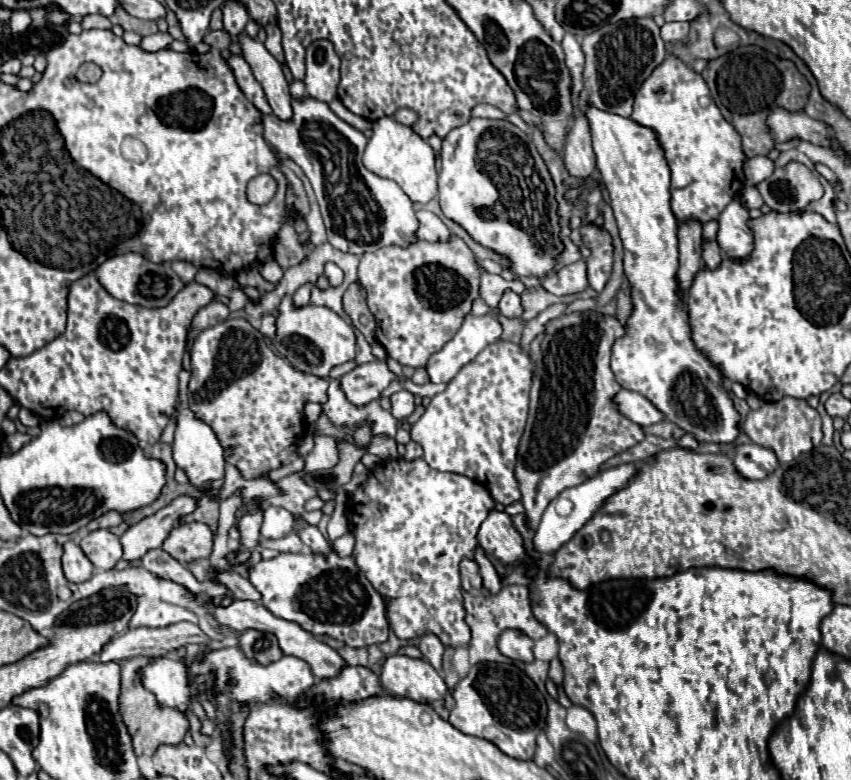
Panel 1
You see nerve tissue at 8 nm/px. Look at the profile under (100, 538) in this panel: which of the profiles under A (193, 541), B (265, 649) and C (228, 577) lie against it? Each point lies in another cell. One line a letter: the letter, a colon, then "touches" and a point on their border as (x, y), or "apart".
A: apart
B: apart
C: apart

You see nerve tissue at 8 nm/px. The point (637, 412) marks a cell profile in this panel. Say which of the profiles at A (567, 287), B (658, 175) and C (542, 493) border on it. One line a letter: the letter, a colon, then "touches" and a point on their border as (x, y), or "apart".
A: apart
B: touches (646, 398)
C: touches (623, 414)

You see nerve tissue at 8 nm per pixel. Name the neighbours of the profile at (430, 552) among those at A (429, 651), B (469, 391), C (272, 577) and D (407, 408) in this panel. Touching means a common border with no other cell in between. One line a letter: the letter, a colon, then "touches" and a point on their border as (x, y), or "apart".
A: touches (433, 634)
B: touches (464, 476)
C: touches (366, 577)
D: apart

